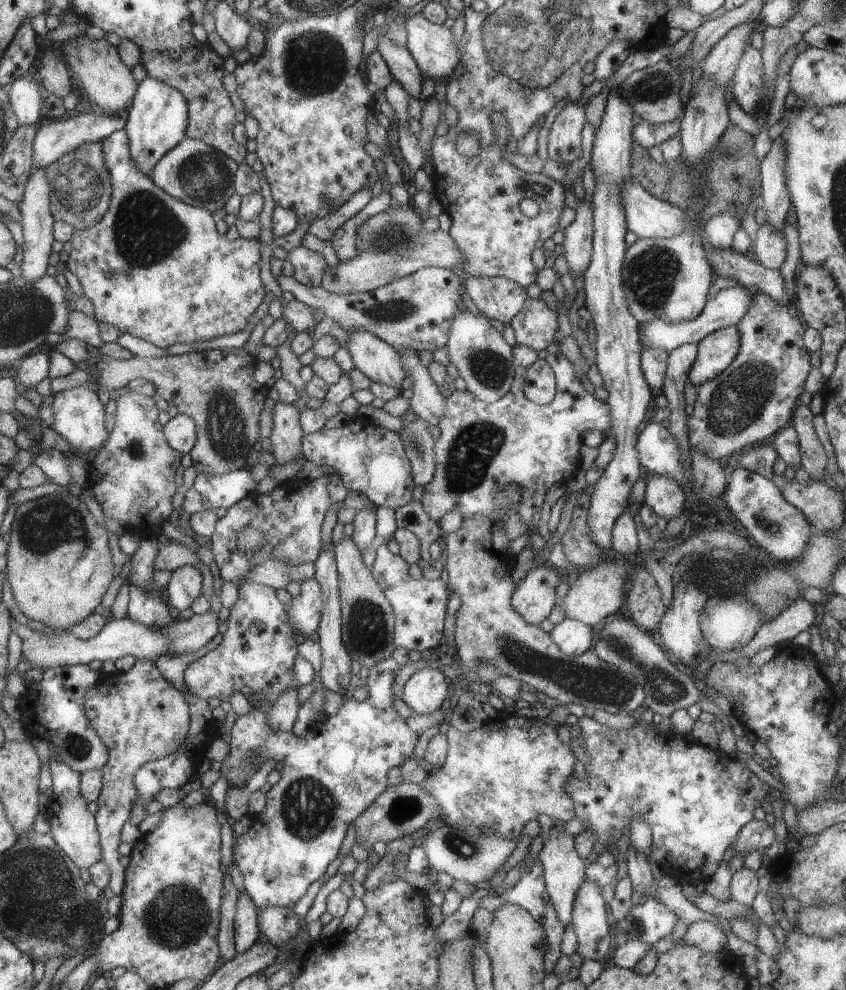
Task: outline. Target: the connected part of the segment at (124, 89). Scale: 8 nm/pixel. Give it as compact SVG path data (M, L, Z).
M82 35L72 38L65 43L57 44L57 48L63 56L63 60L72 74L76 74L82 83L80 88L86 93L91 103L96 103L109 115L118 116L124 110L130 108L139 85L135 82L130 69L119 56L119 49L108 43L108 40L94 40L90 36Z

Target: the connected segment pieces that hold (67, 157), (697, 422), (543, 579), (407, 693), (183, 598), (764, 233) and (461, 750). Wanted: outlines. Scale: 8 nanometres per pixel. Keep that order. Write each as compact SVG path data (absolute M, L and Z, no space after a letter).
M102 141L90 142L70 150L46 168L50 186L50 208L55 220L68 222L74 231L92 228L102 220L111 200L112 182L104 162Z
M755 290L748 312L737 325L741 345L738 356L724 372L697 387L698 398L687 423L688 439L694 450L710 456L712 460L721 460L733 454L741 454L754 444L770 441L776 432L790 425L799 397L805 391L806 379L812 370L811 353L804 346L807 326L802 322L795 305L778 306L776 300Z
M547 563L534 567L512 594L512 608L526 620L539 624L549 618L552 607L558 603L556 589L564 574Z
M422 668L404 686L402 700L417 715L429 715L439 710L448 697L448 682L440 670Z
M186 565L172 571L172 576L169 580L170 583L167 587L164 587L166 602L168 603L168 606L174 606L179 611L191 608L194 600L196 600L196 598L201 595L202 581L203 578L200 570L198 570L198 568L194 568L194 566Z
M765 223L758 228L754 246L749 253L758 264L768 269L780 269L786 259L787 240L772 224Z
M543 716L537 718L509 717L504 722L489 719L483 726L472 732L460 732L452 724L446 736L449 752L445 764L438 772L429 774L422 782L422 788L438 802L442 823L466 829L474 825L480 830L490 828L508 840L519 838L524 826L541 814L564 824L576 817L574 802L564 790L566 780L574 772L577 758L570 746L558 738L558 724L548 722Z

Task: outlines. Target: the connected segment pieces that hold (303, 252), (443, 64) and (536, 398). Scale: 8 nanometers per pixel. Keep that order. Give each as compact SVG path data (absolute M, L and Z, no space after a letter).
M303 245L291 250L287 260L294 266L294 276L298 282L308 288L321 287L324 272L328 268L325 257L318 252L305 248Z
M421 13L406 17L406 47L414 58L423 80L449 80L460 64L459 42L451 29L429 22Z
M538 358L525 375L523 392L530 402L548 405L557 394L557 381L551 359Z

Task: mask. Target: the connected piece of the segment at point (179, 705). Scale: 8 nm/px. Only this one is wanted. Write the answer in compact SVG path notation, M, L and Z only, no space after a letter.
M138 658L128 672L111 675L100 672L98 682L86 692L84 710L92 728L107 744L109 760L101 769L104 787L95 816L101 861L110 870L109 887L116 895L122 895L126 872L120 864L118 848L122 844L120 832L129 824L130 813L138 800L134 776L146 762L172 754L186 740L190 728L190 704L184 694L162 676L152 660Z

